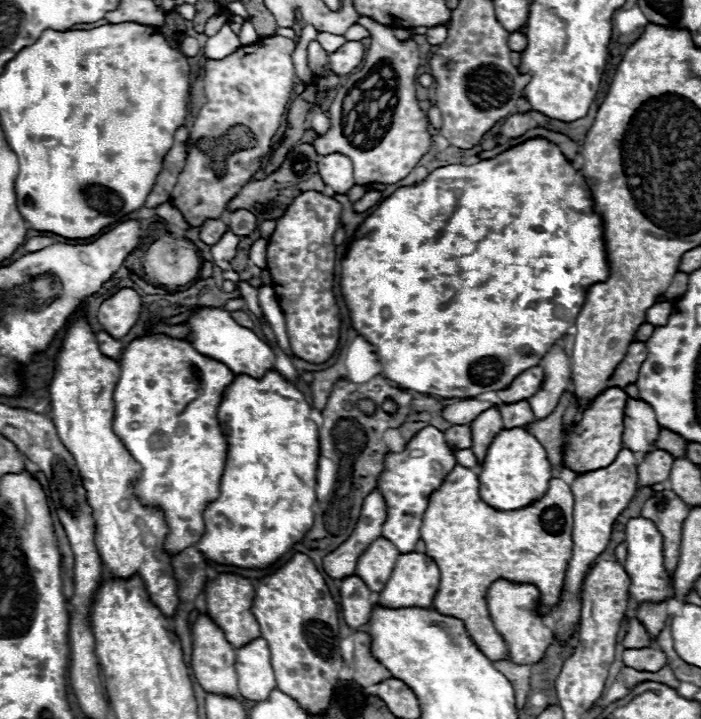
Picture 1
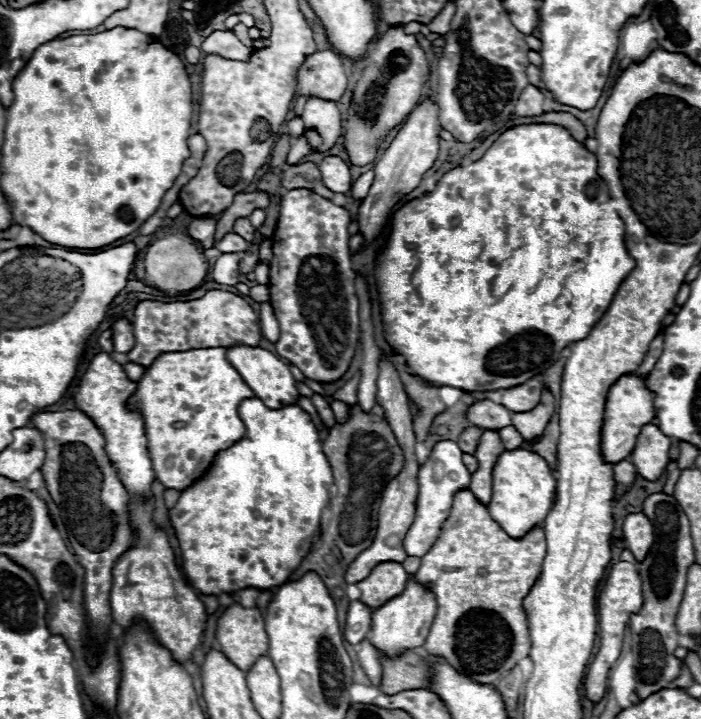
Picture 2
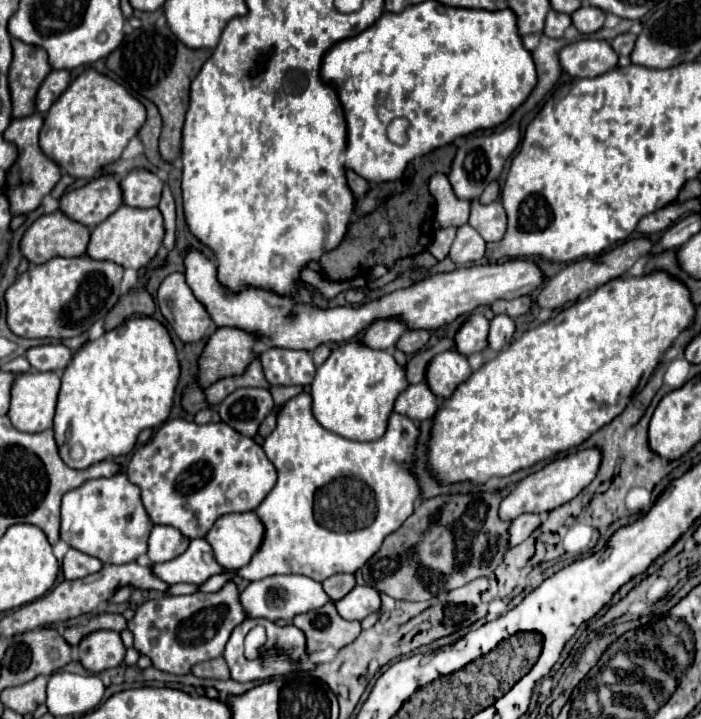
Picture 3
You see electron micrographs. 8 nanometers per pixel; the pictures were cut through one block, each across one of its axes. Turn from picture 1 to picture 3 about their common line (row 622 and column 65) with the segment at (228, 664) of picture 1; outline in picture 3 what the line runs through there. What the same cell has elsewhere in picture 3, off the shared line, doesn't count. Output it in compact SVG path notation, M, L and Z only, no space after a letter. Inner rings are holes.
M100 176L82 188L66 192L60 198L60 210L74 222L88 228L104 222L122 204L120 184L114 176Z

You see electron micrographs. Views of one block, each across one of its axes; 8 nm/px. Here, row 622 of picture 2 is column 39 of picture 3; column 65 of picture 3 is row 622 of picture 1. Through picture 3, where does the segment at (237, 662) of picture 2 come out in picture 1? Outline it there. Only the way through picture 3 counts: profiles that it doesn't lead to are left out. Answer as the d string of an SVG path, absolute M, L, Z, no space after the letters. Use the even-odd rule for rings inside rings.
M220 574L216 580L208 582L206 586L206 604L210 618L218 624L218 628L224 632L226 640L234 648L242 648L244 644L250 644L252 640L260 638L260 628L256 618L252 616L252 600L254 600L254 584L248 578L242 578L238 574Z

